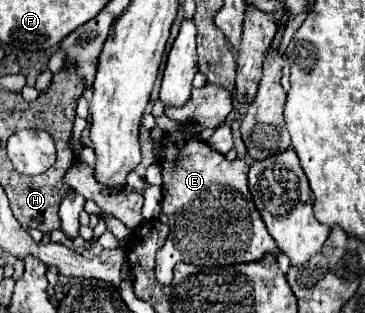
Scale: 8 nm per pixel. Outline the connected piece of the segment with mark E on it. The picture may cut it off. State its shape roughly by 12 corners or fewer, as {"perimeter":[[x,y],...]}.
{"perimeter":[[216,84],[164,114],[154,146],[176,262],[228,266],[276,254],[248,190],[248,164],[200,132],[232,112]]}

